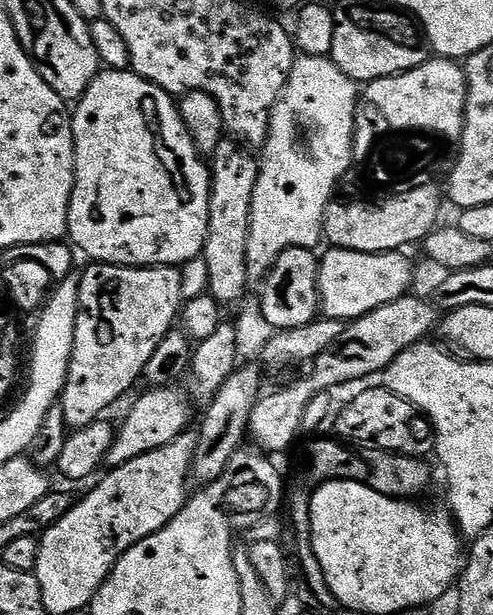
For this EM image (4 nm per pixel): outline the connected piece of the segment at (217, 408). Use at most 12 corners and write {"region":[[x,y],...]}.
{"region":[[236,367],[206,405],[190,479],[212,484],[244,447],[261,395]]}

